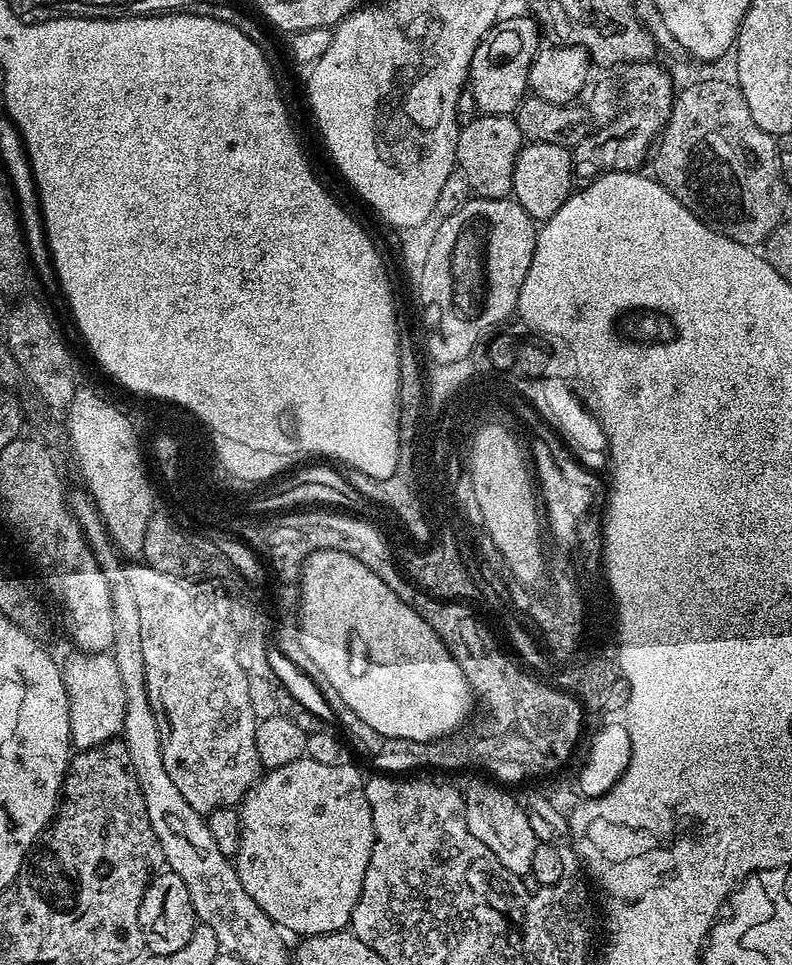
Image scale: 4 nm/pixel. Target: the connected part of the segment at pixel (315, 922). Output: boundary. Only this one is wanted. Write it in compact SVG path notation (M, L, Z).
M305 758L298 762L290 762L290 766L278 766L267 774L261 775L238 805L240 845L234 857L236 873L246 894L250 894L250 898L258 902L260 909L271 918L273 924L279 926L285 933L297 932L297 937L303 938L347 929L352 919L354 906L362 894L362 882L366 878L366 866L370 866L370 854L374 846L374 826L372 825L370 802L366 802L365 777L360 776L359 770L351 768L350 764L345 762L338 766L322 766L322 762L314 762L311 758Z

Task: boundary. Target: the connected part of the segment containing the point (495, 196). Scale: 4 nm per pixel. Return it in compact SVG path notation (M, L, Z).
M477 114L458 134L456 167L466 178L469 189L482 200L502 200L511 193L515 162L526 141L512 116Z

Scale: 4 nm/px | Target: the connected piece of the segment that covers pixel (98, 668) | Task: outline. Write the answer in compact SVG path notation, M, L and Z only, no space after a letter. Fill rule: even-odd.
M108 652L76 654L62 668L64 685L68 691L68 713L72 747L76 750L96 748L108 740L117 739L123 730L126 714L126 695L123 693L115 658Z

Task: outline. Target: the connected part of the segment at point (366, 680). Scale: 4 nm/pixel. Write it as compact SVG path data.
M321 548L319 552L310 552L304 562L298 579L299 586L298 639L300 649L303 650L305 656L310 658L310 662L314 662L314 666L319 670L327 684L334 690L338 690L338 698L342 698L342 702L346 702L346 706L350 706L350 710L354 710L354 714L358 714L358 718L362 718L362 722L366 722L366 726L378 730L378 734L383 736L385 740L406 739L422 744L443 741L445 738L459 733L465 727L464 719L472 712L474 691L468 685L464 671L458 666L456 659L449 654L447 646L440 640L438 633L416 613L416 609L412 605L406 603L402 598L398 598L398 594L394 594L394 590L390 590L390 586L386 586L382 578L378 578L372 569L366 567L362 561L350 553L339 552L337 549Z

